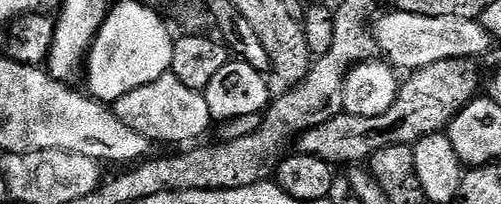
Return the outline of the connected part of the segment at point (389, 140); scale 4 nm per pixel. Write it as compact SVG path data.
M430 65L413 70L410 77L398 86L396 103L384 111L384 115L352 115L343 111L328 123L312 127L298 136L297 152L324 159L335 167L354 167L369 162L370 157L383 147L397 145L415 145L433 133L444 131L444 95L442 95L442 69L433 69Z

